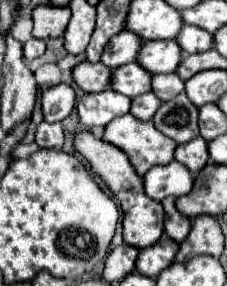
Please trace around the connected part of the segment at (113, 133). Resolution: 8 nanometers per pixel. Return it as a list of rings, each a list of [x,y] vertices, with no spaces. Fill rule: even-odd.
[[[131,113],[113,119],[105,127],[103,139],[123,149],[141,177],[153,165],[165,165],[173,161],[173,153],[177,149],[177,143],[157,131],[151,121],[139,121]]]

